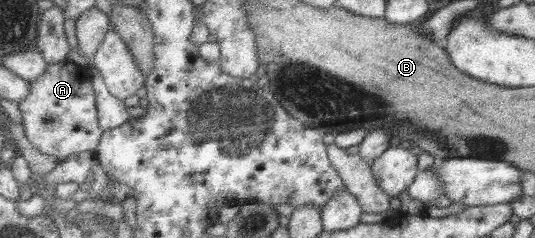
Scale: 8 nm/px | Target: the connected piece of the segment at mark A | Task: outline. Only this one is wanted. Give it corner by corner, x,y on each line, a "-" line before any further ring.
59,61
47,67
45,75
30,81
30,93
20,102
23,123
28,139
42,152
66,159
71,155
97,150
104,130
101,128
96,90
90,74
90,66
72,61

